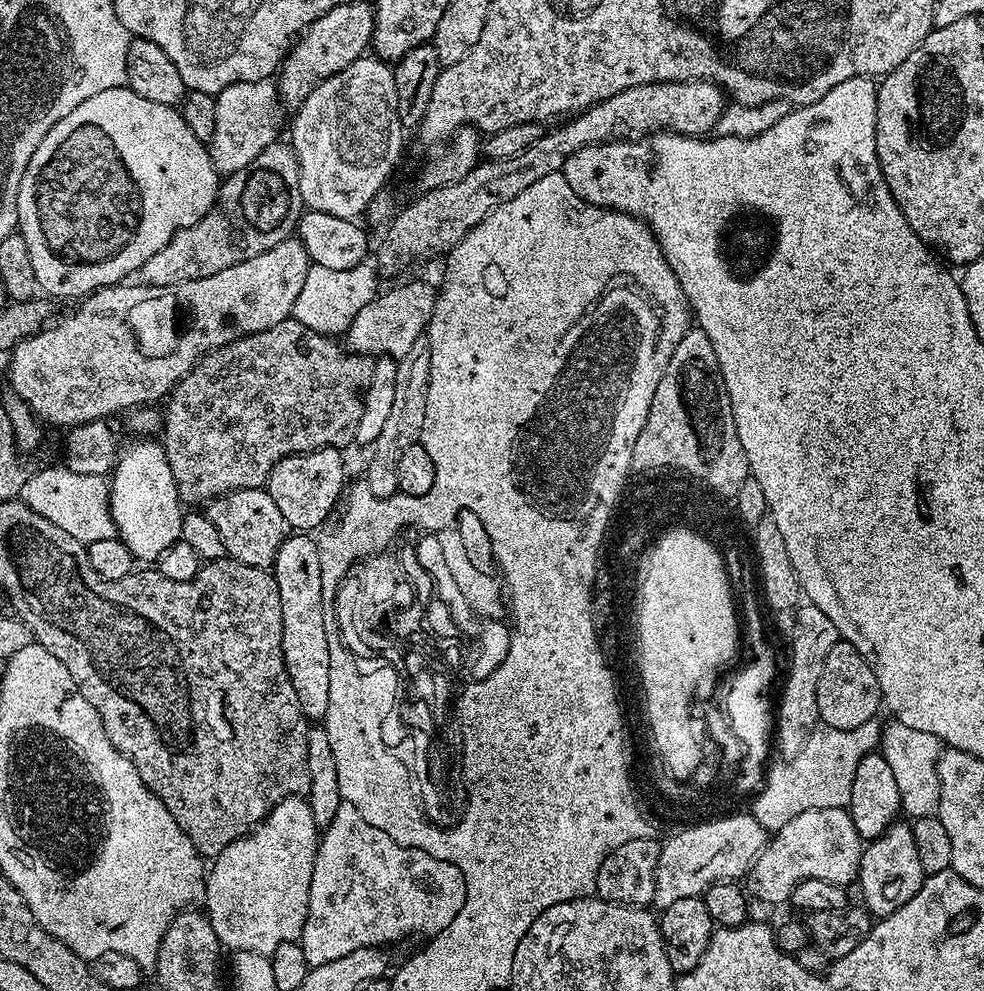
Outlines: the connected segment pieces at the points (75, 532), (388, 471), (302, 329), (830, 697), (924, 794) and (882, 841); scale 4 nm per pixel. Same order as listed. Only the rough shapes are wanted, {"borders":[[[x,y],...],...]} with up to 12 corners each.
{"borders":[[[44,468],[18,496],[82,545],[118,536],[103,476]],[[430,346],[398,360],[394,403],[370,446],[366,486],[397,495],[398,462],[426,418]],[[293,318],[172,387],[181,501],[356,439],[374,359]],[[850,642],[830,646],[818,678],[825,728],[877,719],[876,669]],[[889,722],[878,751],[903,815],[940,810],[940,737]],[[897,822],[860,856],[873,917],[894,914],[924,885],[912,825]]]}

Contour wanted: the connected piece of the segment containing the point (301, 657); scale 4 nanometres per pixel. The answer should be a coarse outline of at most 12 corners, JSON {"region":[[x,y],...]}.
{"region":[[320,545],[276,555],[282,654],[302,714],[330,706]]}

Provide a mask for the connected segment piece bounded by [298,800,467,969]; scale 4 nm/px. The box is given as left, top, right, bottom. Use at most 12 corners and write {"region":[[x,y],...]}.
{"region":[[349,800],[323,829],[298,943],[311,969],[462,910],[458,866]]}

